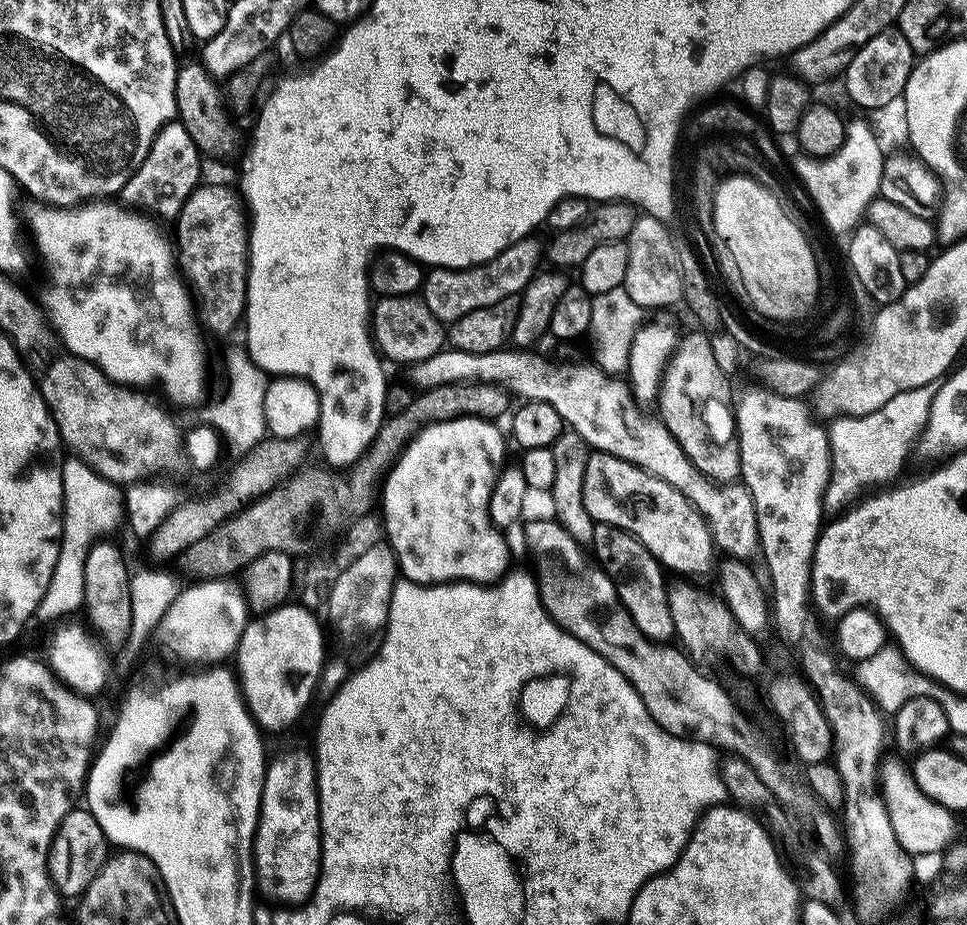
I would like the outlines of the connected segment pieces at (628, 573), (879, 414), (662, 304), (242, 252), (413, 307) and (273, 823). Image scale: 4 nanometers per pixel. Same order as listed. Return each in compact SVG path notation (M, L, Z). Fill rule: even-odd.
M609 524L596 525L591 547L596 548L596 554L600 558L599 567L612 579L616 597L630 614L630 618L634 618L634 626L638 626L638 630L642 630L644 637L650 641L672 640L676 630L668 601L670 584L664 581L665 569L652 557L650 550L646 550L646 546L642 546L642 542L638 542L638 538L634 538L629 532L611 528Z
M929 386L899 392L894 398L890 398L890 402L886 402L886 406L870 414L837 416L831 421L832 425L827 425L831 443L832 474L828 489L824 492L824 507L829 513L839 513L865 490L873 486L887 485L893 481L890 479L903 470L904 459L907 458L912 443L921 439L924 429L928 426L928 415L932 410L932 399L935 398L936 391L935 387Z
M640 214L633 219L632 229L627 238L630 266L626 266L624 289L645 310L651 308L668 308L671 304L680 304L682 290L682 274L676 257L676 240L668 233L663 219L658 216Z
M208 184L198 186L190 194L190 198L184 204L184 209L181 210L176 224L176 242L174 240L174 252L178 257L178 268L182 273L183 279L190 285L191 295L194 297L195 307L198 309L198 320L205 324L210 331L216 336L224 336L227 332L232 332L236 328L236 323L241 323L242 317L246 312L248 303L248 230L249 225L246 223L246 212L242 207L241 201L238 199L237 193L231 192L228 188L223 188L220 184Z
M380 296L370 313L370 331L381 357L385 361L393 360L396 364L420 364L423 360L438 355L440 347L446 344L445 325L438 318L434 318L434 314L430 314L423 299L412 296Z
M288 748L285 752L280 752L276 756L276 761L267 765L264 774L264 789L260 799L260 824L256 827L256 846L254 849L254 859L258 875L258 888L261 893L273 896L284 906L299 906L311 896L316 888L316 881L320 879L320 794L316 790L316 758L311 751L304 748Z

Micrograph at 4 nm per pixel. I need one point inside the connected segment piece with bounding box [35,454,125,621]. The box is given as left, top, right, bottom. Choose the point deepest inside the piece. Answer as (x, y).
(93, 505)

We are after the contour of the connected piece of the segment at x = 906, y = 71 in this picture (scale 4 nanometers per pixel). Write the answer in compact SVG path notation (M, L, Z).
M889 30L870 38L870 42L855 49L847 64L844 88L849 98L860 108L884 108L903 97L904 87L913 70L914 53L910 42L899 30Z

